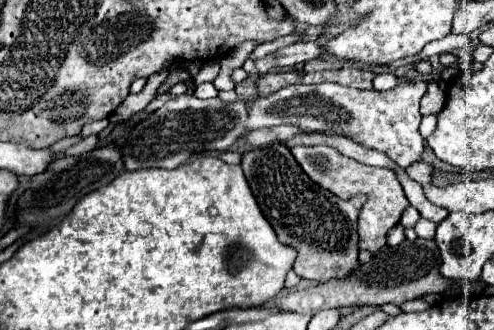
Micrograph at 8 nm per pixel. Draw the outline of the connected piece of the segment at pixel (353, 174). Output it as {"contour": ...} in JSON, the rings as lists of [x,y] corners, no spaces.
{"contour":[[[295,146],[291,148],[291,154],[311,180],[315,180],[319,186],[333,192],[335,196],[351,200],[357,194],[363,194],[367,200],[359,210],[359,248],[375,252],[385,246],[387,232],[399,222],[403,210],[409,206],[409,200],[405,198],[403,188],[391,170],[365,166],[353,158],[339,154],[335,148],[329,146]]]}

